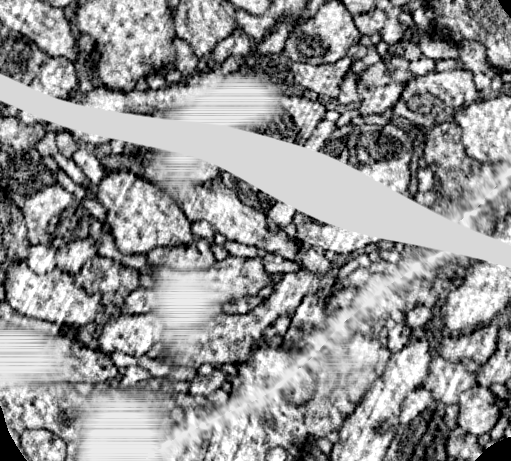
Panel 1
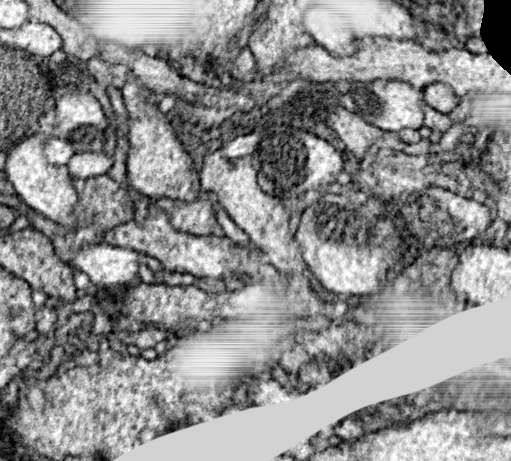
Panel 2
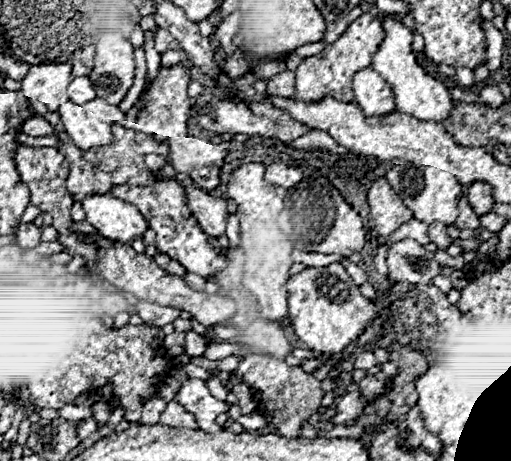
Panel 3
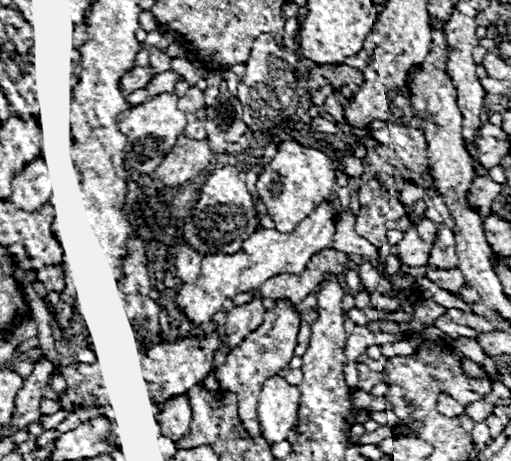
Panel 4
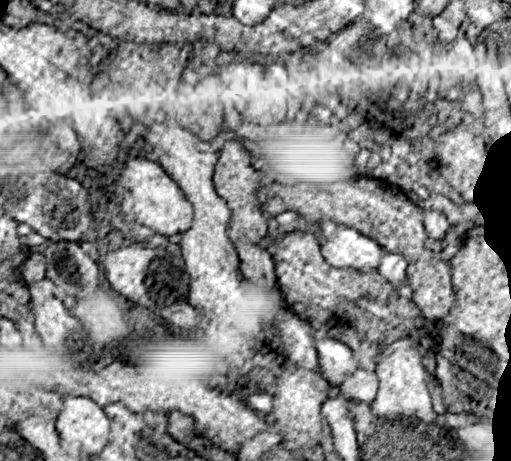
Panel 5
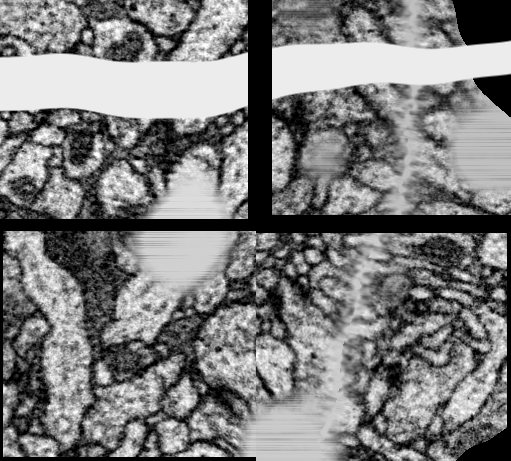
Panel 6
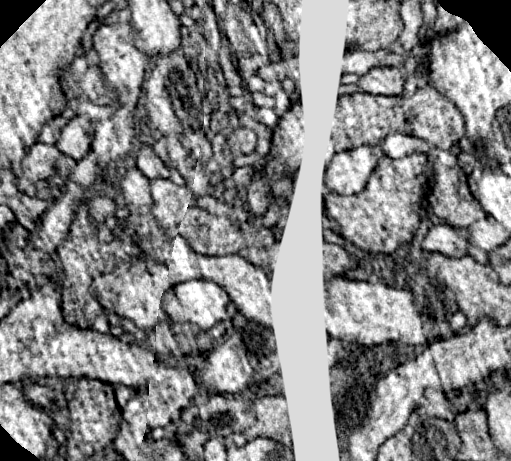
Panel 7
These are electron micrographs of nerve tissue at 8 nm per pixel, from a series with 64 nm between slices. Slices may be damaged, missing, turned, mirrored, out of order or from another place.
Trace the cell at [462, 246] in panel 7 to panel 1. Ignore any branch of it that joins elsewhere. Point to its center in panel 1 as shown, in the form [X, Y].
[71, 258]

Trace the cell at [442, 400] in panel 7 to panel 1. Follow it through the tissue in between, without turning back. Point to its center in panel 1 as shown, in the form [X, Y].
[186, 62]

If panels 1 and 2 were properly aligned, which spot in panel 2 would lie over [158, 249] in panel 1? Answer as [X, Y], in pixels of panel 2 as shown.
[162, 200]

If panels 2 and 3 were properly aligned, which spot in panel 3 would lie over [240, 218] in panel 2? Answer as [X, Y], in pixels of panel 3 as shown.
[247, 239]

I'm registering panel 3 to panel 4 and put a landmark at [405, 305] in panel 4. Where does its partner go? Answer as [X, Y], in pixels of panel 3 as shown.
[143, 360]

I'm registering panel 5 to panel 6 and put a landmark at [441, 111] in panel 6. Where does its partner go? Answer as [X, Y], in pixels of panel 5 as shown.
[240, 0]

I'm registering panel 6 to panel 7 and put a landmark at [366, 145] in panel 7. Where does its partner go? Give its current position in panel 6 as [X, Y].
[292, 391]

